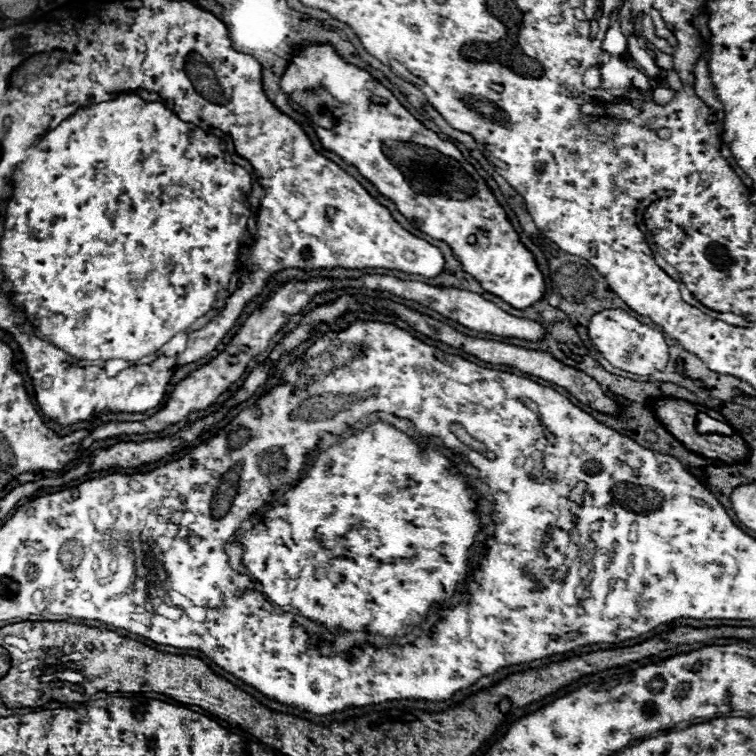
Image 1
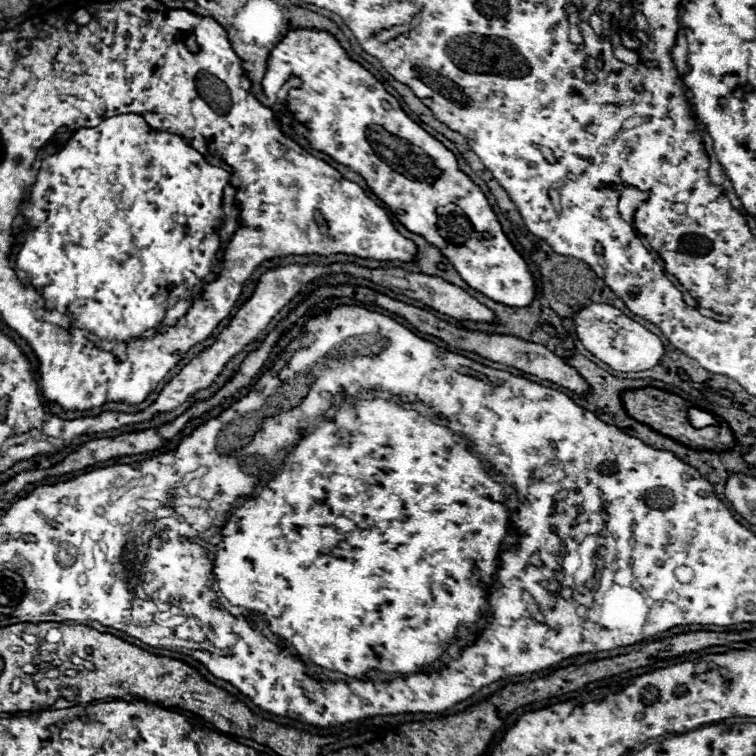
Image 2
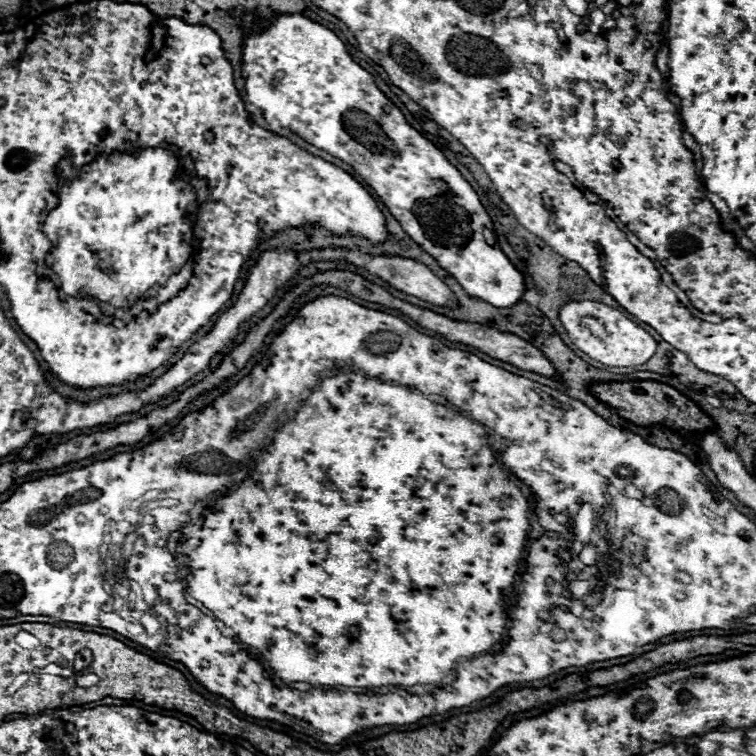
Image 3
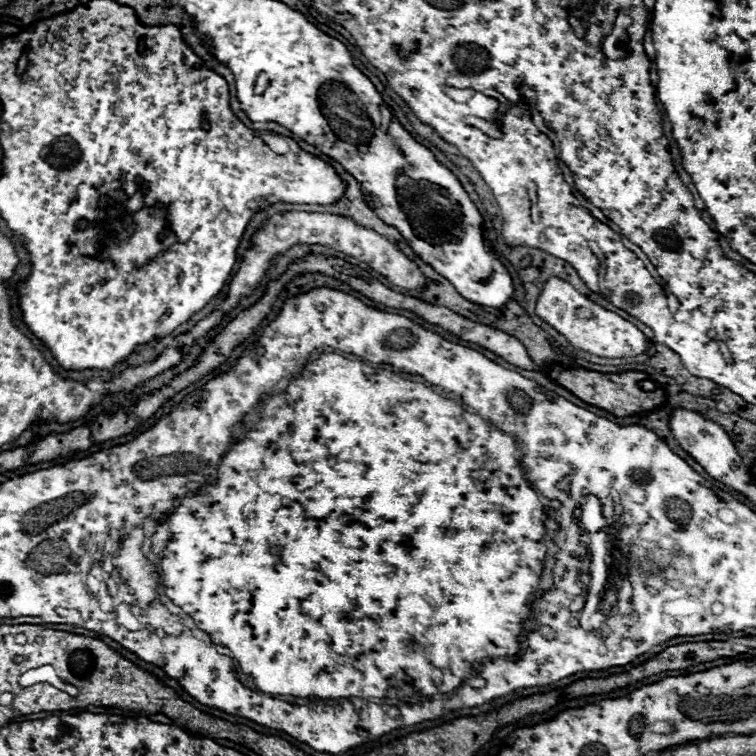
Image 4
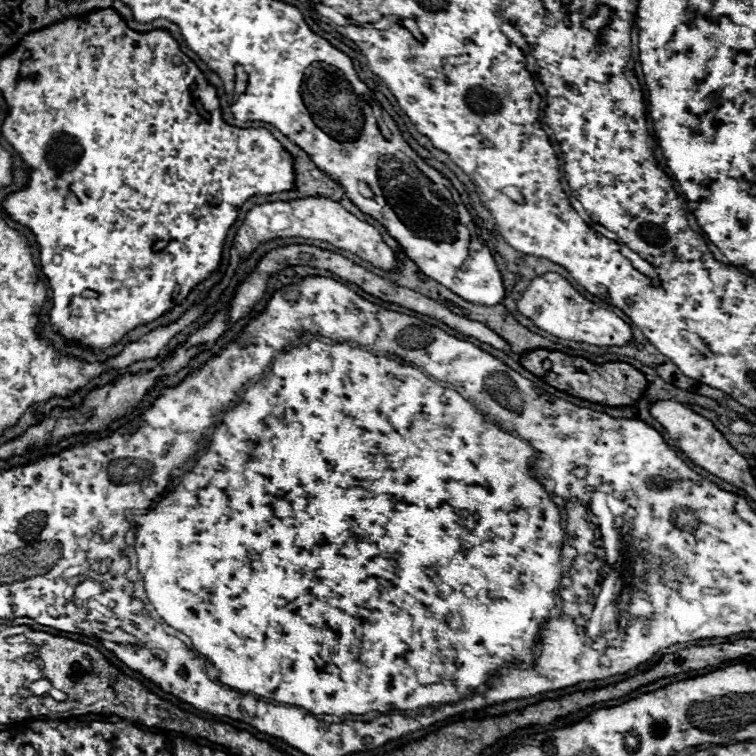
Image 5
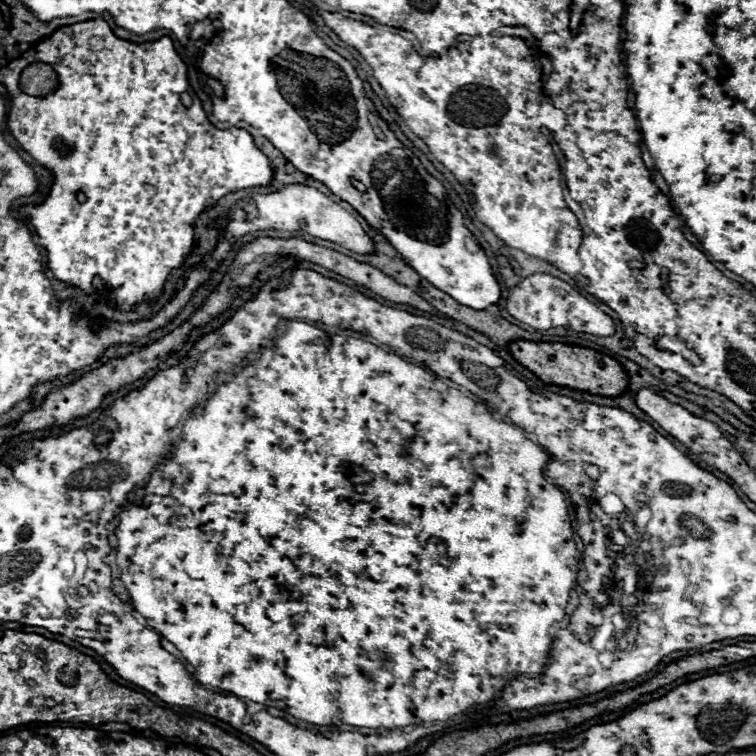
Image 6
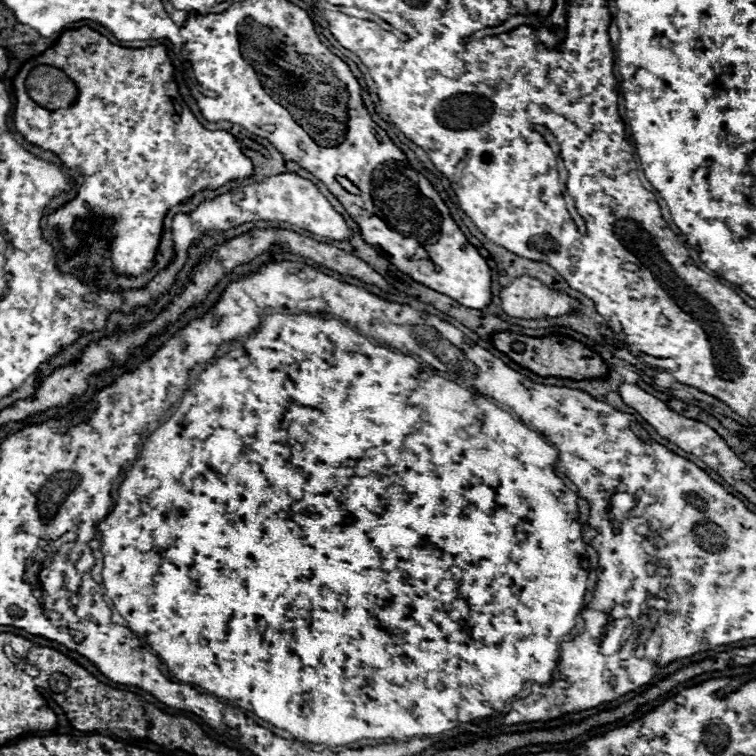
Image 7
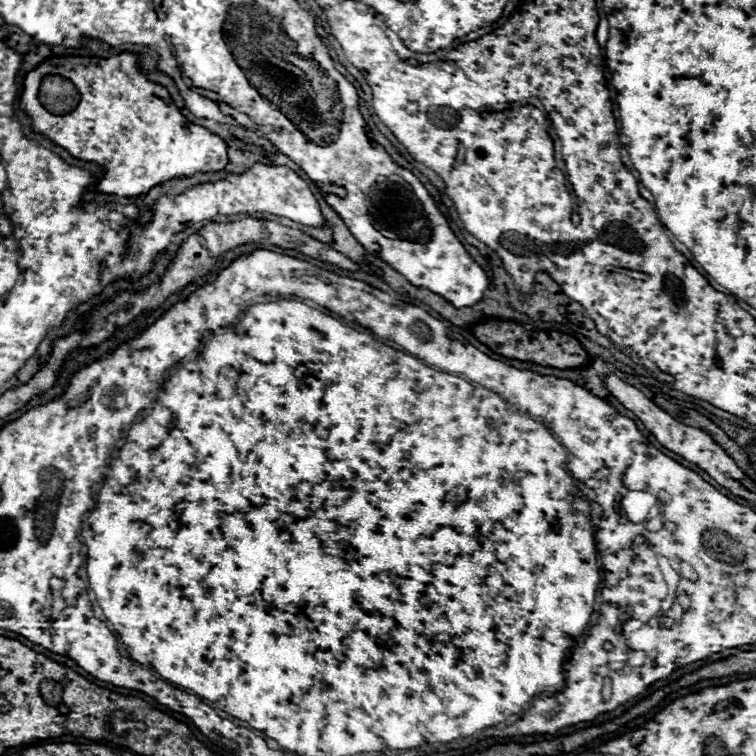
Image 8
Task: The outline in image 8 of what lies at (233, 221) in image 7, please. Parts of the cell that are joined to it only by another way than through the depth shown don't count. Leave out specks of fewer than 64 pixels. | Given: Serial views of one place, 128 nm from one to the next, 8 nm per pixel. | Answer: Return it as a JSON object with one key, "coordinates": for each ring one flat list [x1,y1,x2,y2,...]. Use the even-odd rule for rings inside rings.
{"coordinates":[[254,164,242,176,228,176,226,180,220,180,216,184,200,184,176,198,162,196,154,208,154,224,142,230,142,238,144,238,142,242,148,244,146,250,150,252,150,258,152,256,156,258,160,252,166,250,166,246,170,244,170,238,186,228,188,220,206,220,216,214,230,216,230,214,242,214,242,212,248,212,248,214,268,212,274,216,300,222,304,226,314,226,314,228,324,228,326,224,320,204,314,198,310,186,292,168],[148,230,152,230,152,238,148,236]]}

